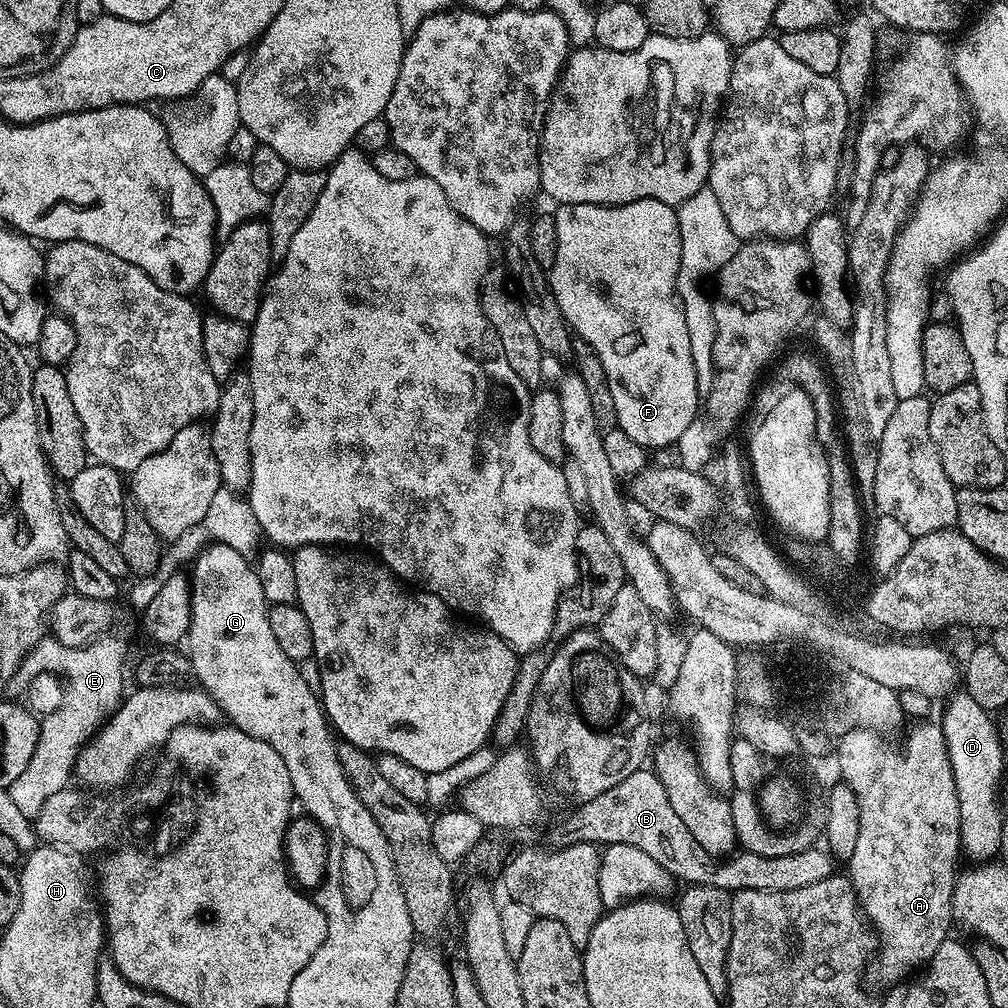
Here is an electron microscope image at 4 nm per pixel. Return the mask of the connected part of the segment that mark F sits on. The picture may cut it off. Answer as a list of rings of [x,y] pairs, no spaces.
[[[639,200],[629,204],[561,204],[555,209],[556,225],[558,226],[558,254],[554,254],[554,266],[547,269],[548,287],[551,288],[562,314],[566,318],[569,329],[579,339],[585,340],[598,354],[598,362],[602,362],[602,370],[606,370],[610,382],[610,394],[614,398],[616,423],[638,446],[646,450],[652,448],[671,449],[682,438],[686,426],[698,419],[696,407],[701,407],[702,394],[696,385],[694,358],[690,358],[690,334],[686,331],[686,314],[682,310],[680,295],[676,292],[676,279],[682,258],[680,231],[676,208],[666,202],[657,200]]]

